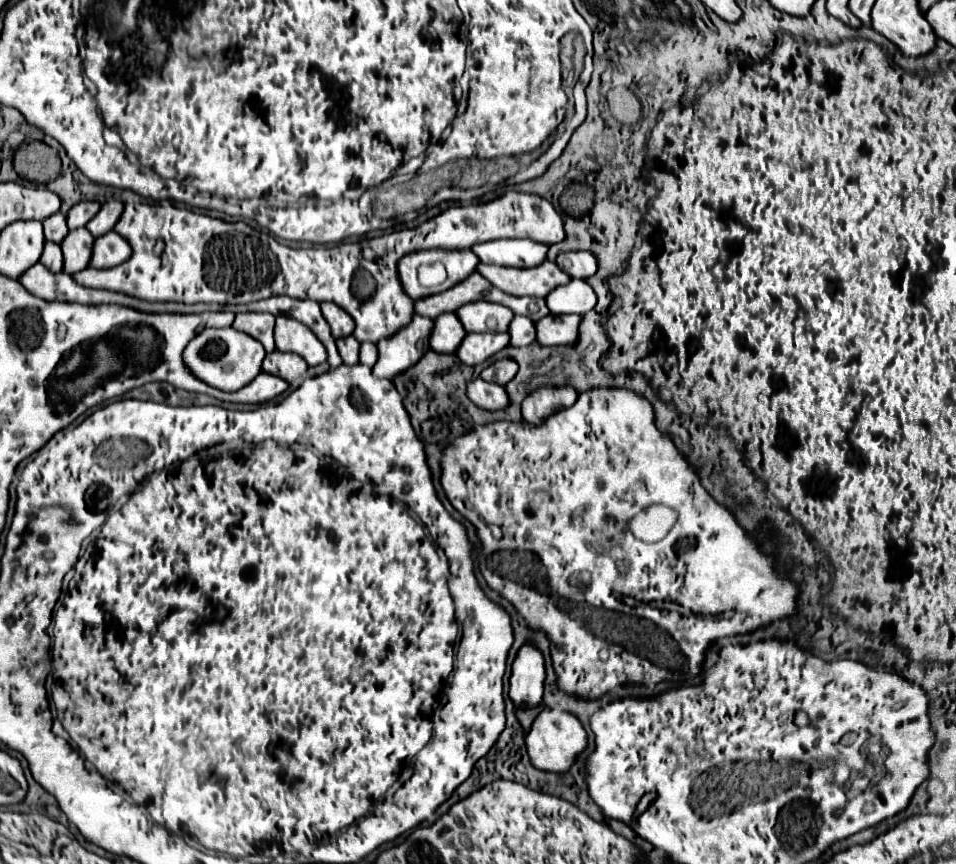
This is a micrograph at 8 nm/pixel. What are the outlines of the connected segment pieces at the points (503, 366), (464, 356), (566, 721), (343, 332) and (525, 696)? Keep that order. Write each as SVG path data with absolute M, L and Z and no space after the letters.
M503 358L503 360L497 360L493 362L491 366L487 366L483 372L481 372L481 378L485 382L495 382L499 386L505 386L515 374L517 374L517 362L511 360L511 358Z
M467 334L455 354L463 364L475 366L479 362L485 362L505 346L509 346L507 334Z
M541 710L531 726L531 732L527 734L527 754L531 760L531 766L541 772L553 772L553 774L565 774L571 770L577 756L587 748L587 732L581 726L581 722L569 714L559 710Z
M321 302L321 312L323 312L323 318L329 322L331 334L335 338L343 338L343 336L349 336L353 332L353 328L355 328L353 318L343 308L339 308L337 304Z
M525 644L515 662L511 674L511 690L509 698L513 700L515 708L537 708L543 696L543 682L545 682L545 662L541 652Z

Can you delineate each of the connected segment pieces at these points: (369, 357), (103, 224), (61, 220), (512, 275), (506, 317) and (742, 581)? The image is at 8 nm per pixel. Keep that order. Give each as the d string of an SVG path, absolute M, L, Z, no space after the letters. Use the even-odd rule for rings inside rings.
M363 342L361 344L361 364L365 364L365 366L375 366L375 362L377 362L377 346L375 344L369 344L369 342Z
M109 200L109 202L105 202L101 206L101 210L97 212L97 216L93 220L89 220L87 228L89 228L89 232L95 238L99 238L101 234L107 234L109 230L115 228L115 224L117 224L117 220L119 220L121 214L123 214L123 202Z
M61 212L45 218L45 220L43 220L43 228L45 228L45 240L57 242L57 244L59 244L59 242L67 236L67 232L69 232L67 222L65 222L65 214L61 214Z
M545 260L535 268L505 268L477 264L475 268L495 288L511 296L539 296L545 298L553 288L567 284L571 278L557 268L555 262Z
M471 302L457 308L455 316L465 332L507 332L513 312L493 302Z
M589 388L587 392L579 394L577 402L571 408L557 410L555 414L547 416L539 426L525 420L523 422L501 420L501 422L473 428L471 432L455 438L449 446L443 448L441 486L445 490L445 496L453 504L453 508L459 510L463 518L467 518L477 530L477 538L483 548L481 554L485 558L481 566L481 574L487 586L495 590L501 598L511 602L517 614L525 620L529 628L543 630L547 634L551 642L551 660L557 674L557 686L565 694L575 694L583 700L597 700L597 698L603 698L607 692L617 690L625 684L659 684L659 682L695 684L697 676L701 674L701 664L705 662L705 652L709 650L709 646L713 646L719 640L725 640L737 634L749 634L769 624L775 624L779 620L789 620L797 616L799 582L791 578L791 566L787 566L785 572L779 570L777 554L765 554L761 550L761 540L751 536L737 522L735 514L729 508L713 500L713 496L701 486L701 478L695 466L675 448L673 440L667 434L657 430L653 406L649 404L649 400L633 390ZM651 504L665 504L673 508L679 514L679 518L663 540L655 544L645 544L633 538L633 534L627 528L627 520ZM491 526L499 526L503 530L501 540L493 540ZM617 560L631 562L631 568L627 574L621 574L619 570L615 570Z

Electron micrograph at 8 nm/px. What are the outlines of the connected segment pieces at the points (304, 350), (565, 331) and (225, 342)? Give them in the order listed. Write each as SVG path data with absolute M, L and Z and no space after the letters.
M277 316L275 322L275 348L281 352L295 352L301 354L309 366L317 366L327 360L325 346L313 336L305 324L289 318Z
M545 316L535 322L535 336L541 346L573 344L581 316Z
M205 328L183 350L183 362L189 372L201 382L225 392L237 392L251 380L255 380L255 376L261 372L263 358L265 350L261 342L237 332L235 328Z

